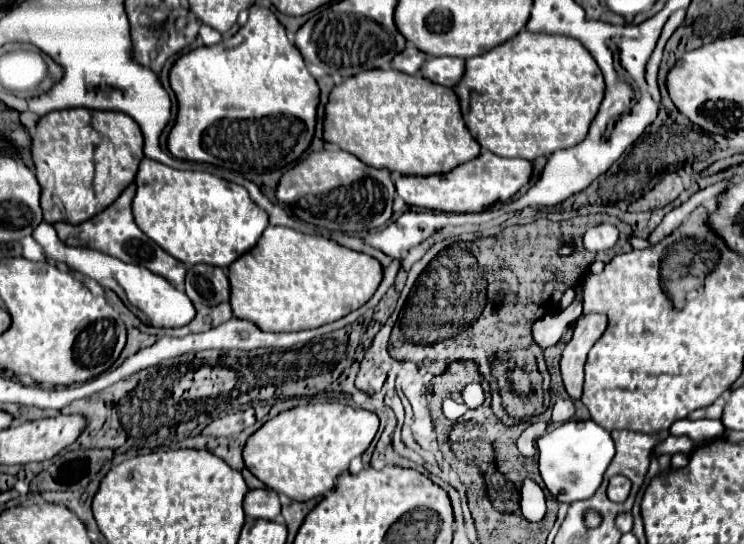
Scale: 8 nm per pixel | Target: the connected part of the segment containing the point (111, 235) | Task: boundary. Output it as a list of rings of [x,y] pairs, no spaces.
[[[129,184],[123,194],[109,206],[105,208],[103,212],[99,212],[97,216],[93,216],[91,220],[83,222],[83,224],[69,224],[69,222],[55,222],[55,230],[59,234],[59,238],[67,244],[67,246],[83,246],[83,248],[91,248],[91,250],[99,250],[99,252],[105,252],[113,258],[119,258],[123,262],[129,262],[129,264],[139,264],[139,266],[145,266],[149,268],[151,272],[167,278],[171,284],[179,286],[185,282],[185,266],[175,260],[173,256],[169,256],[159,244],[155,244],[151,238],[147,238],[139,226],[135,224],[133,220],[133,212],[131,212],[131,202],[133,202],[133,196],[135,196],[135,184]]]

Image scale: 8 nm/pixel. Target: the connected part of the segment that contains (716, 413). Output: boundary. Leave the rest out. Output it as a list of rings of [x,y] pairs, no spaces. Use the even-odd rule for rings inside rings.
[[[715,402],[707,408],[701,408],[701,410],[695,410],[689,418],[721,418],[721,412],[723,412],[723,404],[721,402]]]

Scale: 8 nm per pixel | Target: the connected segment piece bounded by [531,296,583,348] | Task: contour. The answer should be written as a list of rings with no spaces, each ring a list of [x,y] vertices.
[[[575,296],[575,300],[569,304],[569,308],[557,312],[557,314],[547,314],[539,320],[533,322],[533,340],[541,346],[541,348],[549,348],[553,344],[557,344],[561,340],[561,336],[565,334],[567,326],[579,318],[579,314],[583,312],[581,306],[581,296]]]

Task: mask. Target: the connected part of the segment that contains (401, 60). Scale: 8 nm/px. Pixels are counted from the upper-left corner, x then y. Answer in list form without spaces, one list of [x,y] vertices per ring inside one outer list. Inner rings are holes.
[[[407,44],[407,48],[395,56],[393,60],[393,68],[399,68],[401,72],[411,72],[411,74],[419,74],[423,62],[427,60],[427,56],[423,52],[419,52],[419,48],[415,48],[415,44]]]

